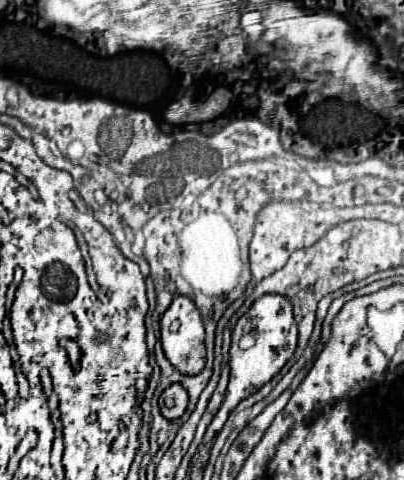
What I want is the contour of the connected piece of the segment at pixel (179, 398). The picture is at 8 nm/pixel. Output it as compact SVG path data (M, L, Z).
M173 383L173 387L167 387L165 393L159 399L161 413L169 421L179 419L185 413L187 403L189 403L189 395L187 395L187 391L179 383Z

